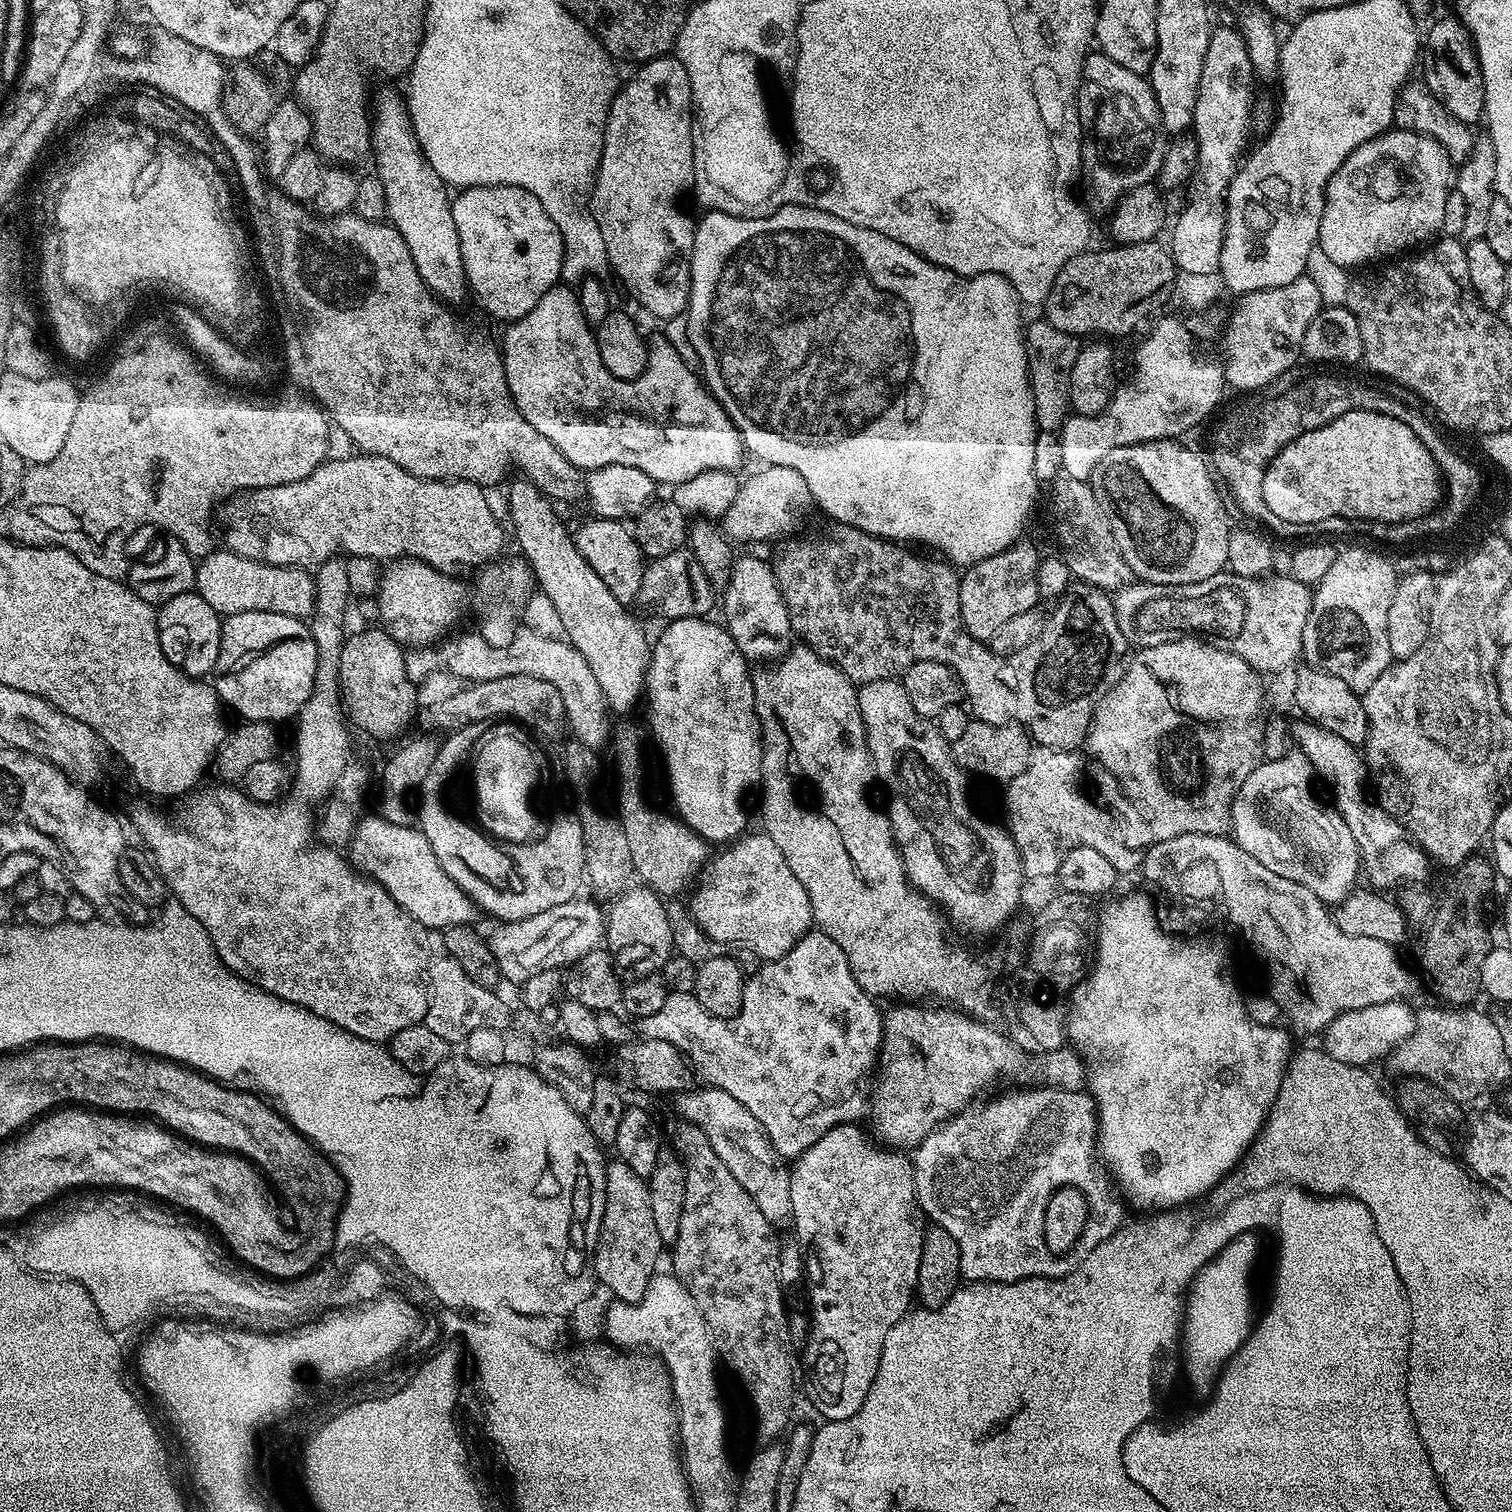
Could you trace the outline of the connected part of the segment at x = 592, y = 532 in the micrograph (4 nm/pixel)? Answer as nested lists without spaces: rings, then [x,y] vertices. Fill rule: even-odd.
[[[585,519],[574,536],[578,554],[586,558],[590,570],[594,570],[594,574],[606,582],[606,590],[610,590],[620,604],[631,605],[642,586],[642,574],[646,567],[646,557],[640,551],[633,529],[629,525],[627,528],[624,520],[591,519]]]

